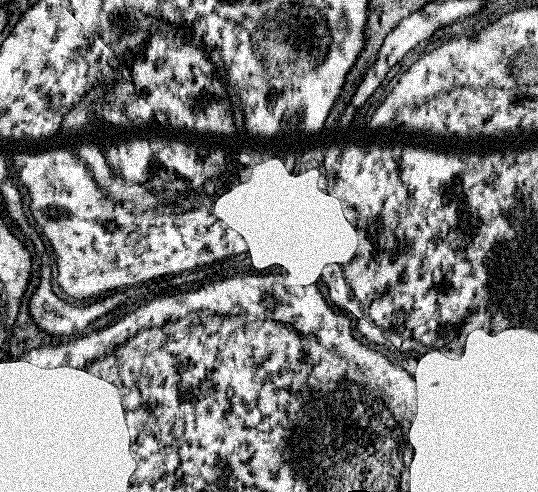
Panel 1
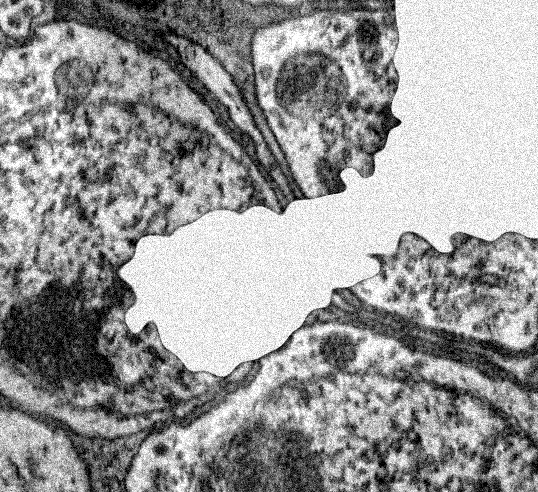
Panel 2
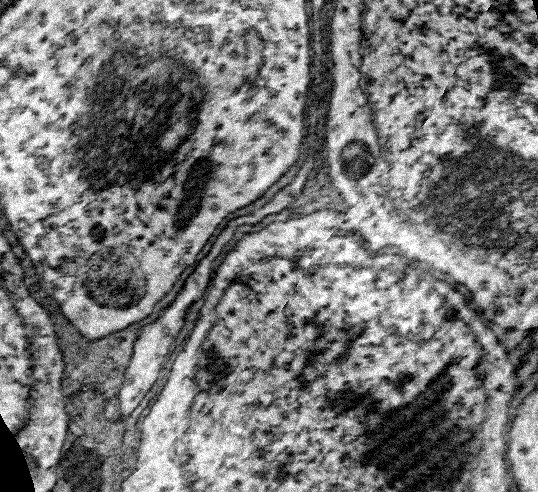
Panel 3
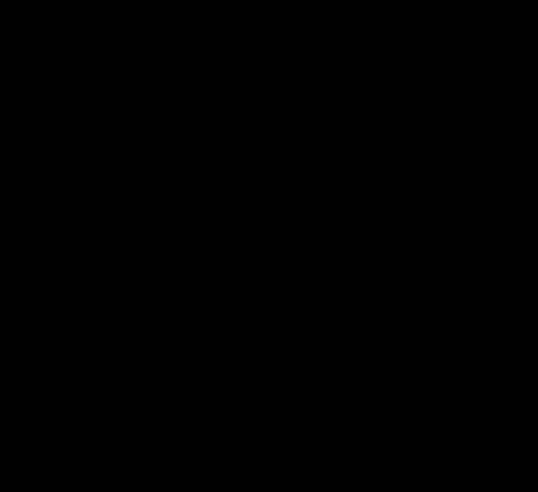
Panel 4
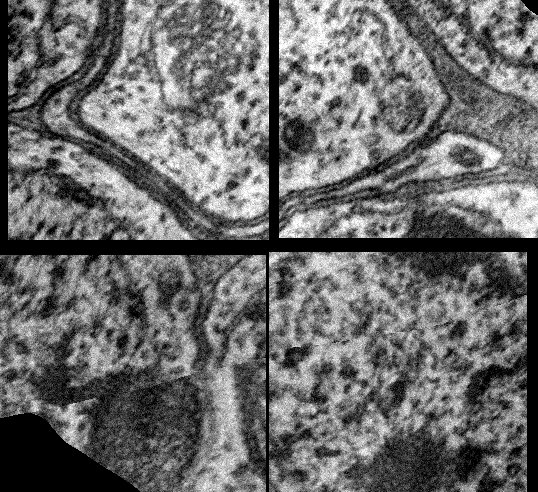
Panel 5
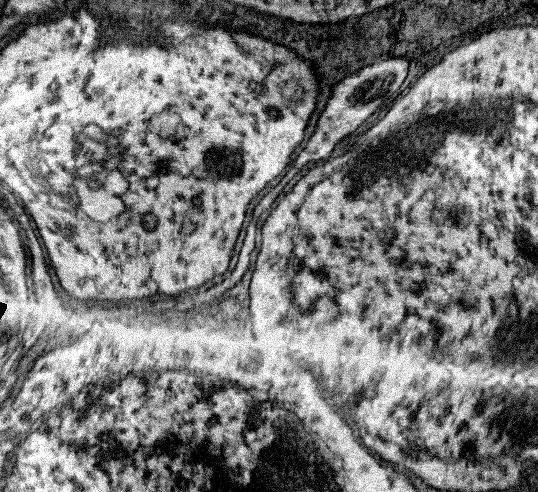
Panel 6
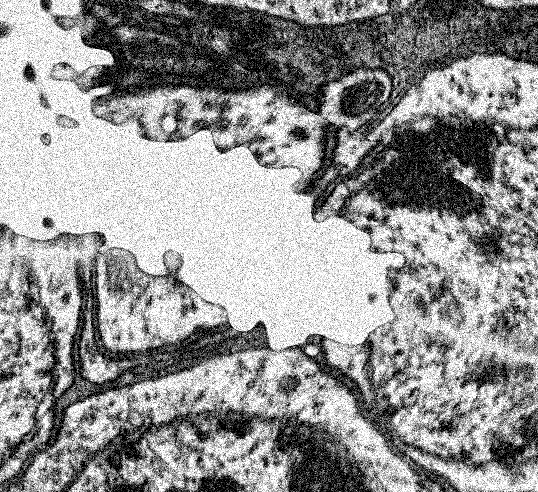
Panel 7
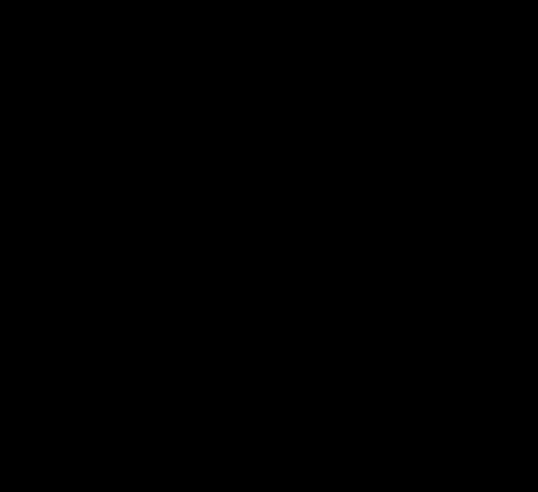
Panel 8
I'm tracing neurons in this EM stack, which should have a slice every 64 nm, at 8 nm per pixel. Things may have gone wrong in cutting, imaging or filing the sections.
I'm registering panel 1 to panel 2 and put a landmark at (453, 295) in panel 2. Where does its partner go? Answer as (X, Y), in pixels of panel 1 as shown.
(161, 242)

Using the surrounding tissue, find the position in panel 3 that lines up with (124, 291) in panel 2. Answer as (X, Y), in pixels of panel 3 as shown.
(347, 392)

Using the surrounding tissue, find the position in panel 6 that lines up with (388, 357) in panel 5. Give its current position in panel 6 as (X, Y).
(424, 280)

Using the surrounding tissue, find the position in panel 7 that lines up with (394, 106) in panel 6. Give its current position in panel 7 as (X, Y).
(387, 115)

